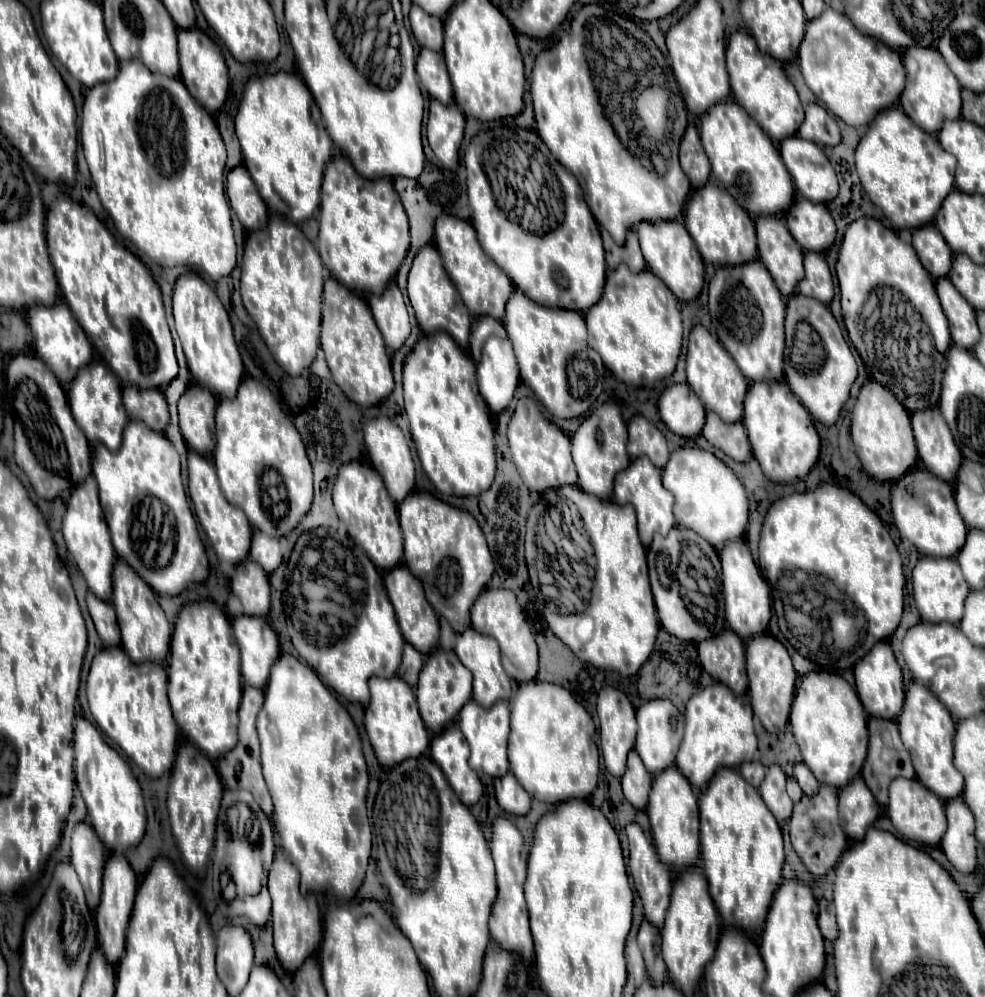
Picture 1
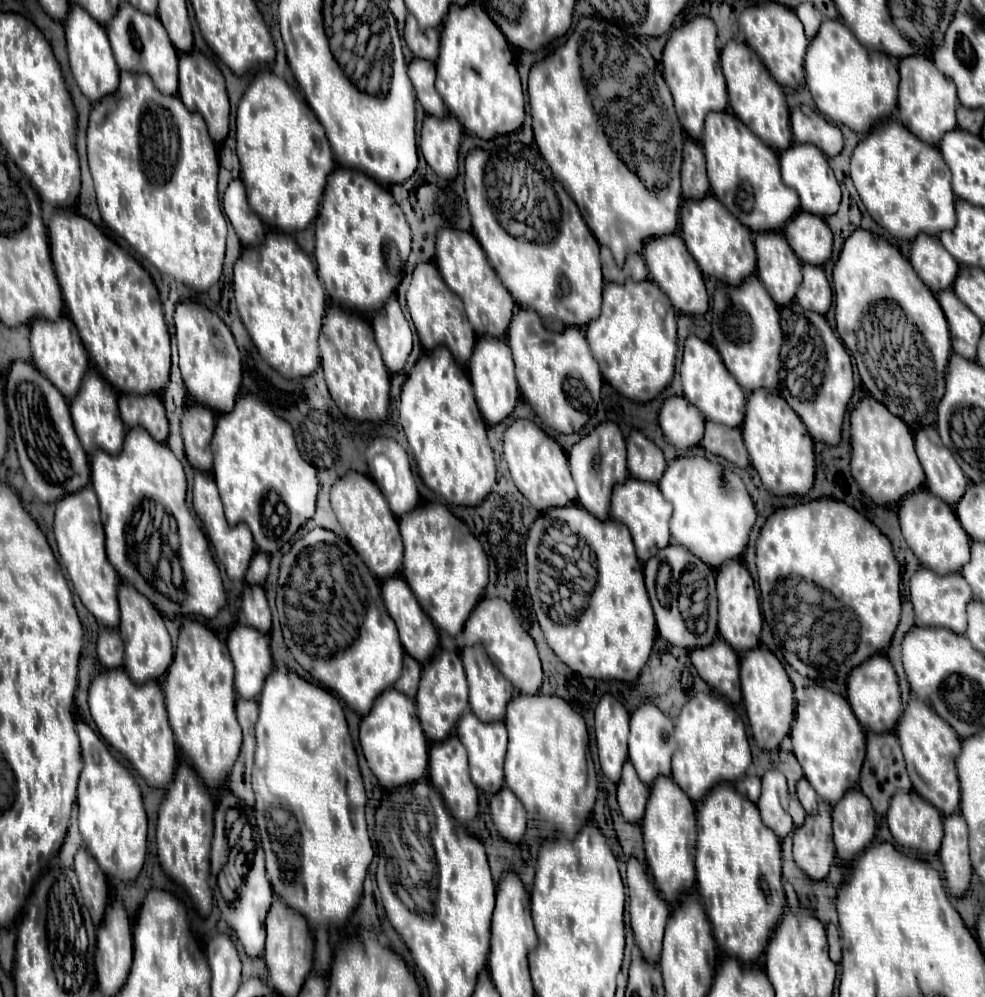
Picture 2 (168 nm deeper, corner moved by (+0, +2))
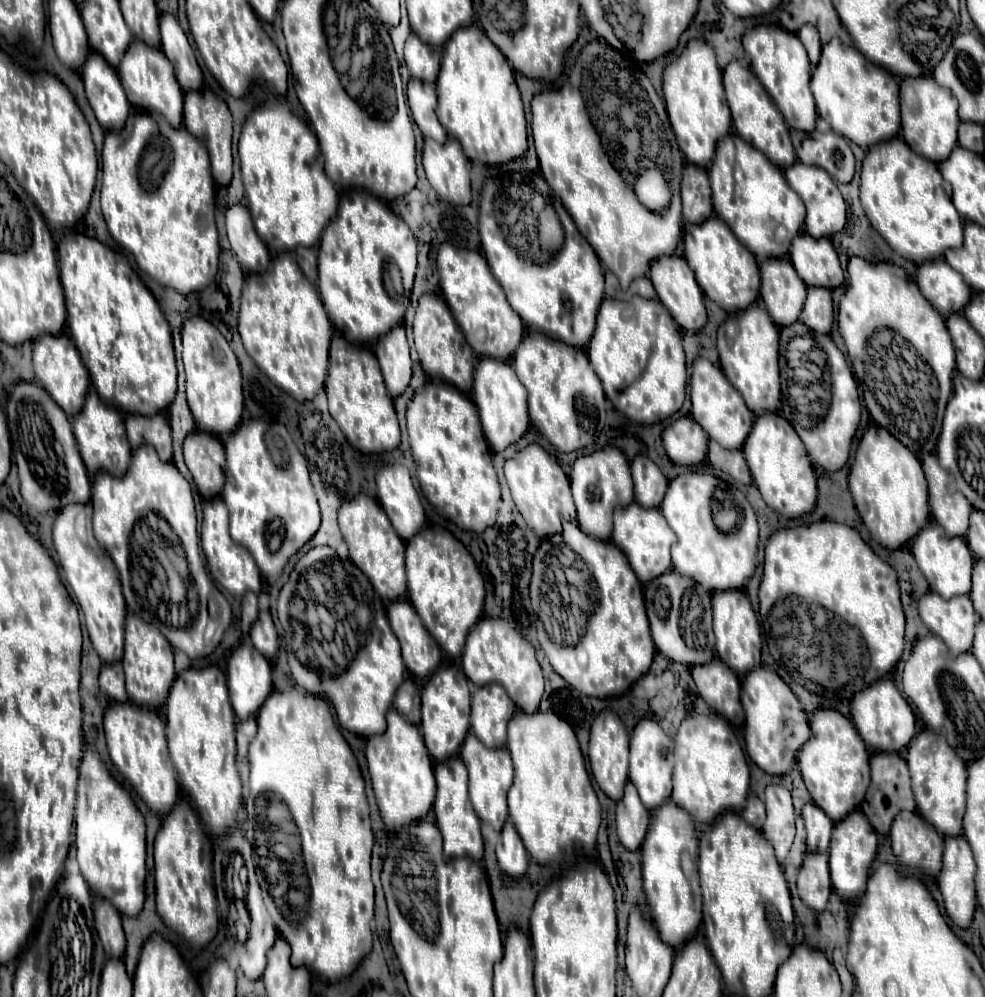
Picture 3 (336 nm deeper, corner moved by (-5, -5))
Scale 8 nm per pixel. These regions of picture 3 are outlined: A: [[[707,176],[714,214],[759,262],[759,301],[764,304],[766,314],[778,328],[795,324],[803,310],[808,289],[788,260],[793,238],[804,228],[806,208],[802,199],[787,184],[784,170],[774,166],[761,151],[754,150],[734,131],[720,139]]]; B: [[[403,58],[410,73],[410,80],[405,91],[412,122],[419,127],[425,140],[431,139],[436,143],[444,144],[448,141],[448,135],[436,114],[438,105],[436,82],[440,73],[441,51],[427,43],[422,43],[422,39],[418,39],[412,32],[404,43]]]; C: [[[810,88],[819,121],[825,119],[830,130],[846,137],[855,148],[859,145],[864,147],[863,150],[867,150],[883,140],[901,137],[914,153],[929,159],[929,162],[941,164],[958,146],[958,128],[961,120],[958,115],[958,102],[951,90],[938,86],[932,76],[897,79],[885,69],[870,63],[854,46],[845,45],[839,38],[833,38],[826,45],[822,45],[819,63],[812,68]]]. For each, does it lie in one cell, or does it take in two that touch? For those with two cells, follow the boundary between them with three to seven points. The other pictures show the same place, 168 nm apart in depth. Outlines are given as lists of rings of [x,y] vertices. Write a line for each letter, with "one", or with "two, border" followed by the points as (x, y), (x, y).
A: two, border (787, 258), (766, 258), (759, 263)
B: two, border (410, 78), (416, 78), (435, 86)
C: two, border (899, 79), (900, 108), (900, 136)

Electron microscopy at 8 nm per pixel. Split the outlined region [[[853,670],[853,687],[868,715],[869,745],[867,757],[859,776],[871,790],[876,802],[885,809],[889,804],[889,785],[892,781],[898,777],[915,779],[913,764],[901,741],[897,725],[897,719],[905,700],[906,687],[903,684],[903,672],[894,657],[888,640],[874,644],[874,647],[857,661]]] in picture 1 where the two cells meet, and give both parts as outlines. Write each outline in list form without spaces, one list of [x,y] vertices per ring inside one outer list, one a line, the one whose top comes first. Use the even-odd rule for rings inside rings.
[[[889,641],[874,644],[869,652],[857,661],[853,667],[854,688],[868,717],[897,721],[903,708],[906,687],[903,684],[903,672]]]
[[[868,717],[867,728],[869,733],[867,757],[859,776],[871,790],[876,802],[885,809],[889,804],[889,785],[892,781],[898,777],[915,779],[915,771],[910,755],[901,741],[897,721]]]

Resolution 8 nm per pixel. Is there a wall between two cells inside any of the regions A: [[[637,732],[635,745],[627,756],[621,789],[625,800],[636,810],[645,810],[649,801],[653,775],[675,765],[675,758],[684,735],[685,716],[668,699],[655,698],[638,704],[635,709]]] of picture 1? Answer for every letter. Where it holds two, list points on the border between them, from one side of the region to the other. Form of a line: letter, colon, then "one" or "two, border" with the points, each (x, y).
A: two, border (633, 748), (643, 766), (652, 775)

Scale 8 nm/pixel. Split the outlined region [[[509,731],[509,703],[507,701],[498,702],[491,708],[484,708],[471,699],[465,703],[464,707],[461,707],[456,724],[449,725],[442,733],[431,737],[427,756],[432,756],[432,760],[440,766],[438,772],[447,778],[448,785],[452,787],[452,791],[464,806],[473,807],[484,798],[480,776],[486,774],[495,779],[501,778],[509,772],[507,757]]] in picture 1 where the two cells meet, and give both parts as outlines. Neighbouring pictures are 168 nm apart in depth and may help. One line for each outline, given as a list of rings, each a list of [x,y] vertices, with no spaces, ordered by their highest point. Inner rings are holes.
[[[473,699],[461,707],[457,715],[457,726],[469,745],[469,765],[477,775],[486,774],[491,778],[501,778],[509,772],[507,742],[509,740],[509,703],[498,702],[491,708],[484,708],[473,702]]]
[[[457,724],[449,725],[442,733],[431,737],[427,756],[440,766],[448,785],[460,802],[473,807],[484,798],[480,776],[470,768],[469,745]]]

